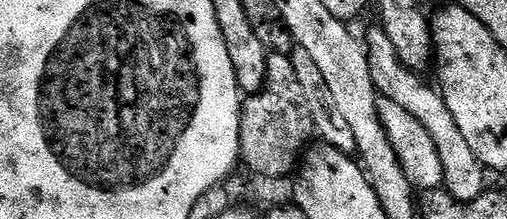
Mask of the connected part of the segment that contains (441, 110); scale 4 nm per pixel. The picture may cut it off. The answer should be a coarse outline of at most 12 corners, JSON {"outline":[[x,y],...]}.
{"outline":[[383,29],[366,48],[377,94],[430,131],[443,188],[459,201],[486,191],[486,170],[450,107],[401,63]]}

